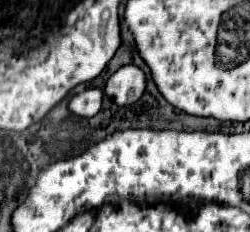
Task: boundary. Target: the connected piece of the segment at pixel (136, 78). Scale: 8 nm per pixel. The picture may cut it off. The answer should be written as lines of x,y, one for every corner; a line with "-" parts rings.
126,64
110,76
104,92
114,104
130,106
142,98
142,94
146,92
146,82
148,76
142,68
138,68
136,64

